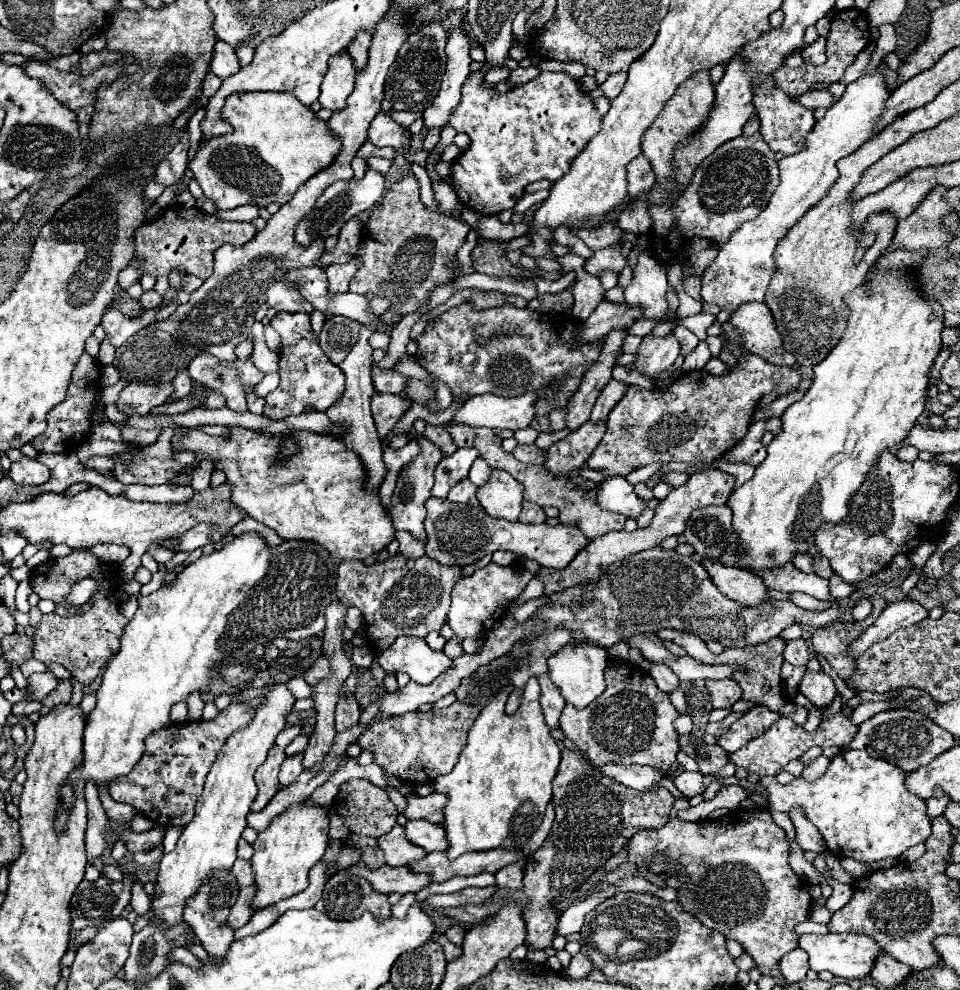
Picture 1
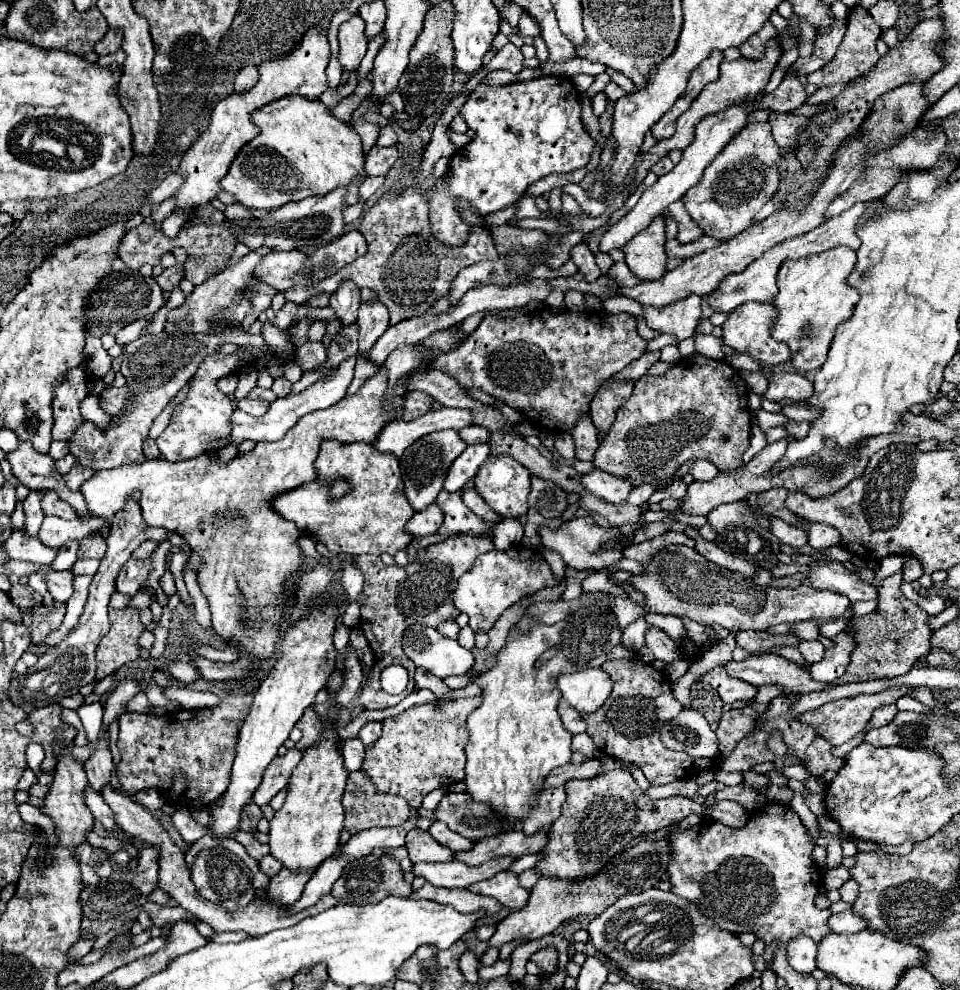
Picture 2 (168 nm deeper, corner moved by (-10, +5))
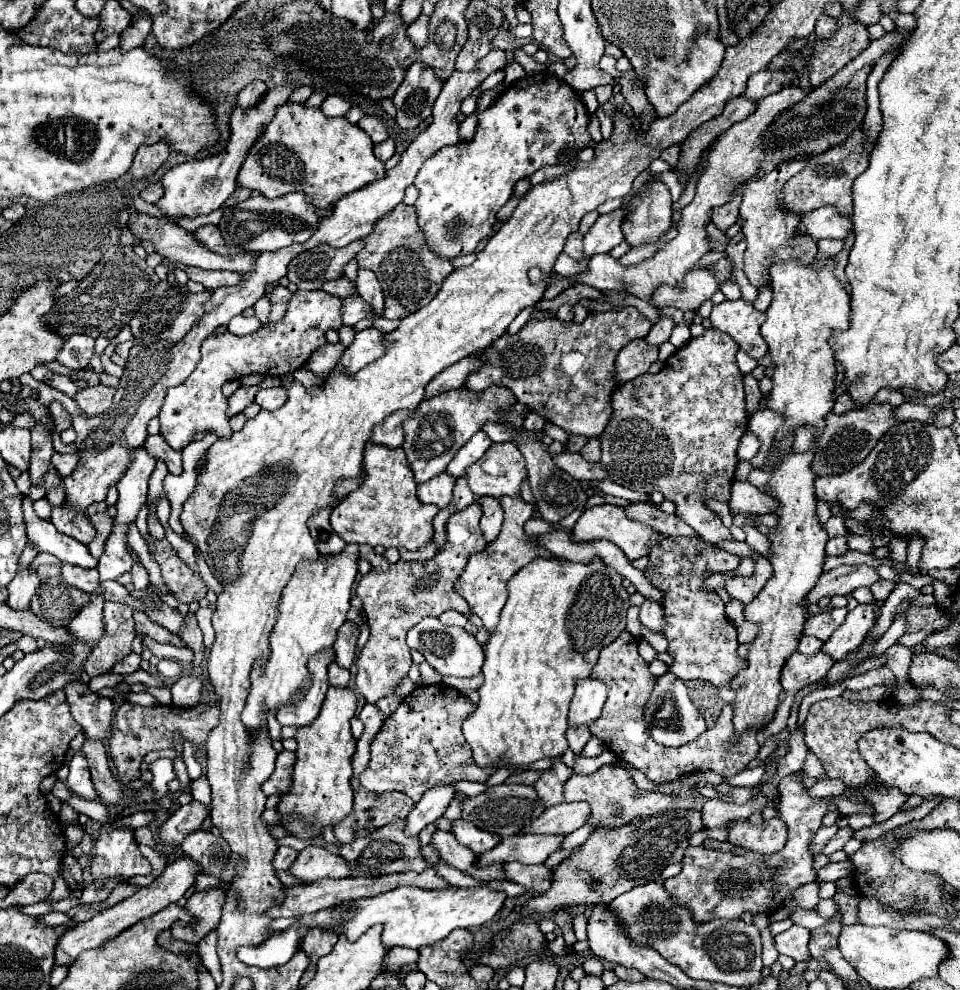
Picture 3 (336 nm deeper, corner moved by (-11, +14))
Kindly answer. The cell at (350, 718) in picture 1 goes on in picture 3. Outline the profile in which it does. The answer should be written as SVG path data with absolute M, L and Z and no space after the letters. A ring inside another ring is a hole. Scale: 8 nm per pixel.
M343 624L337 632L337 644L335 648L335 662L341 668L351 668L355 660L355 644L359 636L359 626L357 624Z

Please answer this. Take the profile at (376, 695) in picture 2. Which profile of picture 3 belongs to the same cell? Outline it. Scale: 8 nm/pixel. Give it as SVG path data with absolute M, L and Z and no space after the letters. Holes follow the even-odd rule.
M475 502L465 510L451 514L451 518L447 520L447 540L441 550L427 562L399 560L397 564L389 564L383 556L375 554L371 546L359 546L359 556L369 560L371 564L371 570L357 584L357 596L363 602L363 612L371 636L357 660L355 688L359 694L363 694L363 698L367 698L369 704L375 704L385 696L395 694L399 682L407 676L413 658L411 654L405 654L405 632L413 624L421 622L425 616L439 618L445 610L457 610L463 614L469 612L467 602L457 596L453 584L461 576L467 564L467 556L473 552L481 552L487 546L479 528L479 518L481 508L477 508Z

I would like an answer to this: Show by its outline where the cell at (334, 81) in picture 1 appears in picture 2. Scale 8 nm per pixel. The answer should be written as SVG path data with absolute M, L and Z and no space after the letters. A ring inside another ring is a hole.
M360 15L350 17L348 21L344 21L340 25L338 31L338 39L340 39L340 63L344 71L352 71L360 65L362 57L366 55L366 47L368 47L368 39L364 37L364 21Z

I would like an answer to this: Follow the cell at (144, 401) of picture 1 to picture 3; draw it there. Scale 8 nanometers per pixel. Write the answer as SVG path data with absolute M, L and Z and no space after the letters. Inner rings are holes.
M97 384L97 386L91 386L91 388L83 388L75 400L79 404L79 408L87 414L87 416L97 416L97 414L103 414L111 402L113 402L113 396L115 396L115 390L113 386L105 386L105 384Z

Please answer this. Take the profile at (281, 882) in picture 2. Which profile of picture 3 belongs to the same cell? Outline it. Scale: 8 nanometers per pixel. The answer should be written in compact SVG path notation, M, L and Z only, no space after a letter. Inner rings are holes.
M319 846L303 848L297 856L297 860L291 864L289 872L301 882L349 876L349 868L345 866L345 860L337 854L327 852L325 848L319 848Z

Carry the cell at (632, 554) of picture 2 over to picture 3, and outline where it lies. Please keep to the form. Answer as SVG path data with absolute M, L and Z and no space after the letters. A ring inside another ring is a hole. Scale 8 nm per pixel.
M659 536L659 542L649 550L649 566L657 566L657 572L647 570L647 578L653 586L665 592L665 618L667 626L663 636L669 640L669 654L673 656L673 674L681 680L709 680L715 686L731 688L731 680L745 660L737 656L737 630L725 618L725 604L715 592L703 590L703 578L709 572L735 570L739 566L739 556L733 556L717 546L705 544L699 536Z

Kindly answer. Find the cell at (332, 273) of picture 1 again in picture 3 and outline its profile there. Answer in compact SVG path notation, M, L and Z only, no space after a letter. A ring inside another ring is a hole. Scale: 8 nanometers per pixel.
M357 294L343 300L341 316L343 316L343 324L357 324L363 318L373 318L369 304L365 304L365 300L361 300Z

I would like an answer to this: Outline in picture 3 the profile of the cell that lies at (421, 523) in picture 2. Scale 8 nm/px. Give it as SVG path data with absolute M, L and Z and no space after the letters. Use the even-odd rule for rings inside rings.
M443 472L441 476L421 484L417 488L417 496L419 496L419 500L423 504L433 504L433 506L437 506L441 510L441 508L447 508L451 504L453 484L455 484L455 478L449 476L447 472Z

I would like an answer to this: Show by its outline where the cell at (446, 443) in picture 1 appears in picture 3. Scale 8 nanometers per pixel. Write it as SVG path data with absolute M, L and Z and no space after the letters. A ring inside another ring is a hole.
M487 422L481 430L487 432L487 436L489 436L493 442L509 442L509 440L513 440L513 436L515 436L513 430L509 430L507 426L503 426L503 424L499 424L499 422Z

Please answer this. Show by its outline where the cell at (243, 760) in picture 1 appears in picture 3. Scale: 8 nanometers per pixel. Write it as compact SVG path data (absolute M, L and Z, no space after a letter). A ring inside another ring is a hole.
M347 544L345 550L329 560L315 560L313 564L301 564L297 576L287 582L279 600L279 614L269 634L269 654L255 664L251 674L251 694L243 710L243 724L249 732L255 732L269 712L279 712L283 706L297 706L305 688L311 684L307 662L321 650L333 648L337 630L347 620L351 608L351 586L357 576L359 546Z

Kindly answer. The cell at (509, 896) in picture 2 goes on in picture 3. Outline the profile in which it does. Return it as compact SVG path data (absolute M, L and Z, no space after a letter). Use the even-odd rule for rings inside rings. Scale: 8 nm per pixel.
M509 862L509 864L503 864L503 872L505 872L507 880L521 884L527 890L529 898L533 894L547 892L549 884L551 884L551 870L543 864L529 866L529 864L521 864L521 862Z

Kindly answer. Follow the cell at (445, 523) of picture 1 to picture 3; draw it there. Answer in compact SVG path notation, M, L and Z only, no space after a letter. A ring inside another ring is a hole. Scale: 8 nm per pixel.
M611 504L593 506L593 508L585 510L585 512L581 514L581 518L577 520L573 532L571 532L571 538L573 538L575 542L593 542L593 540L601 540L601 538L605 538L605 540L617 544L629 560L647 556L647 554L649 554L649 548L651 548L653 544L657 544L657 536L659 536L659 534L657 534L653 528L649 528L647 524L629 520L629 518L625 516L623 508L619 508L619 506L611 506Z

